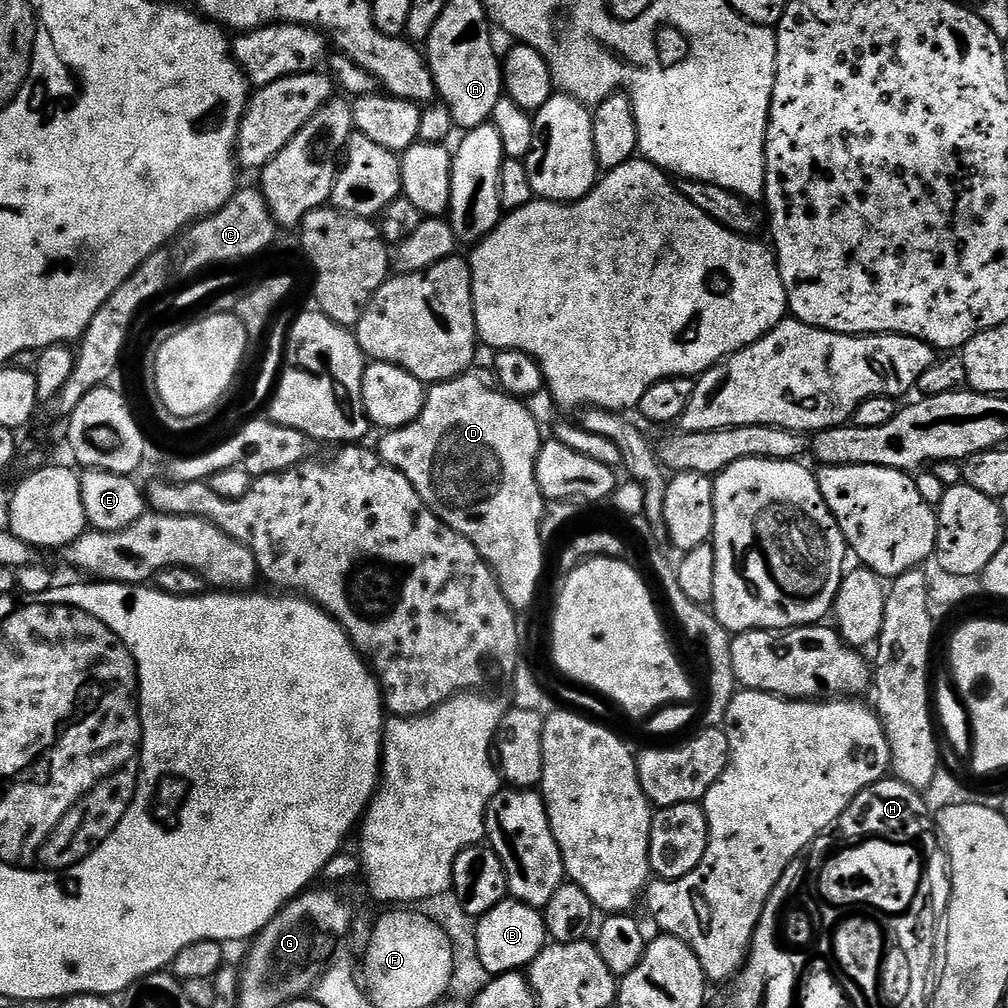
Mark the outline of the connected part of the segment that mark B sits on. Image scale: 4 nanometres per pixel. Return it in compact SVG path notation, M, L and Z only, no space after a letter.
M511 898L504 899L498 906L494 906L494 910L479 917L476 932L478 956L486 970L492 974L527 969L550 940L543 915L530 905Z

